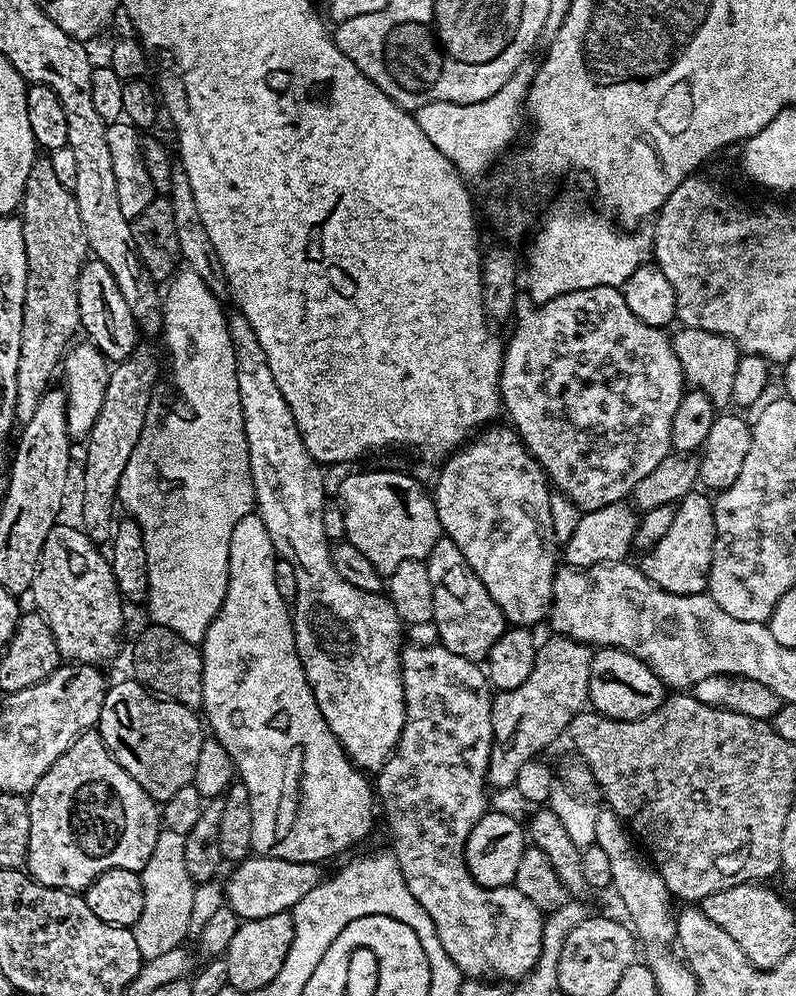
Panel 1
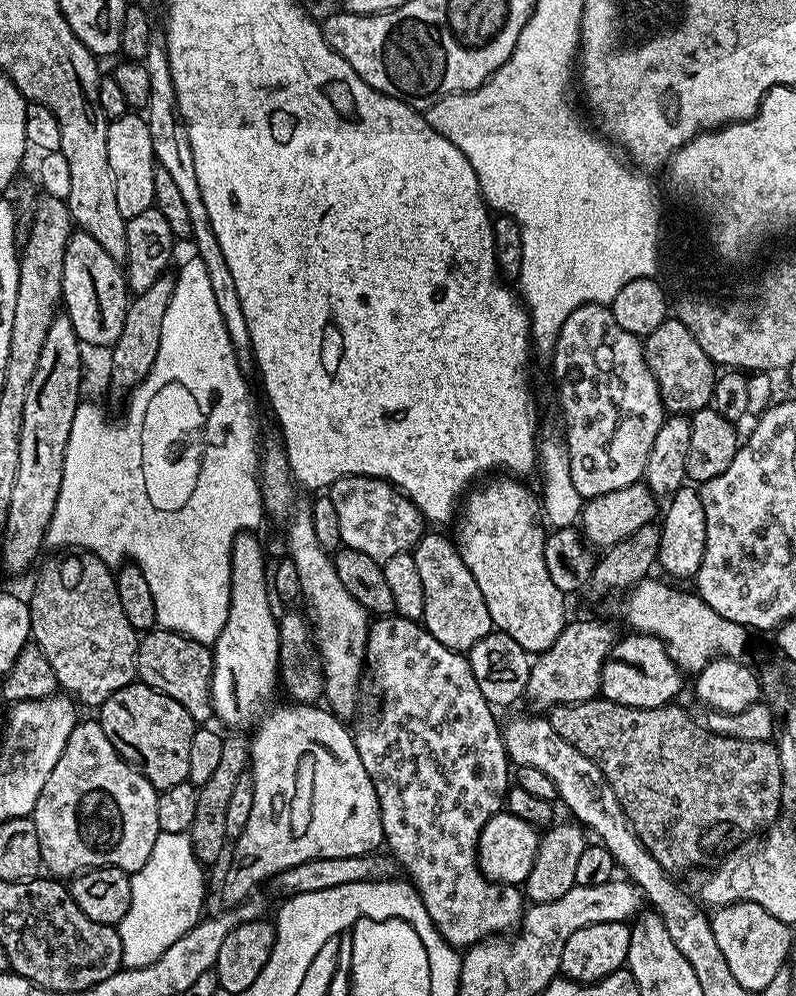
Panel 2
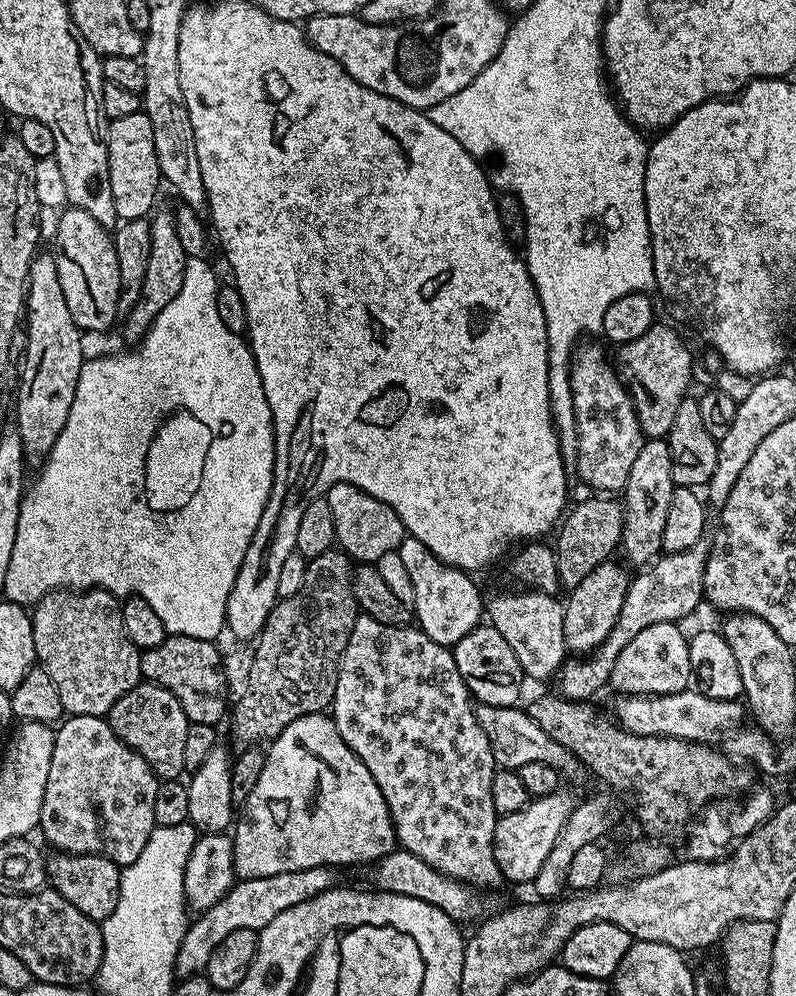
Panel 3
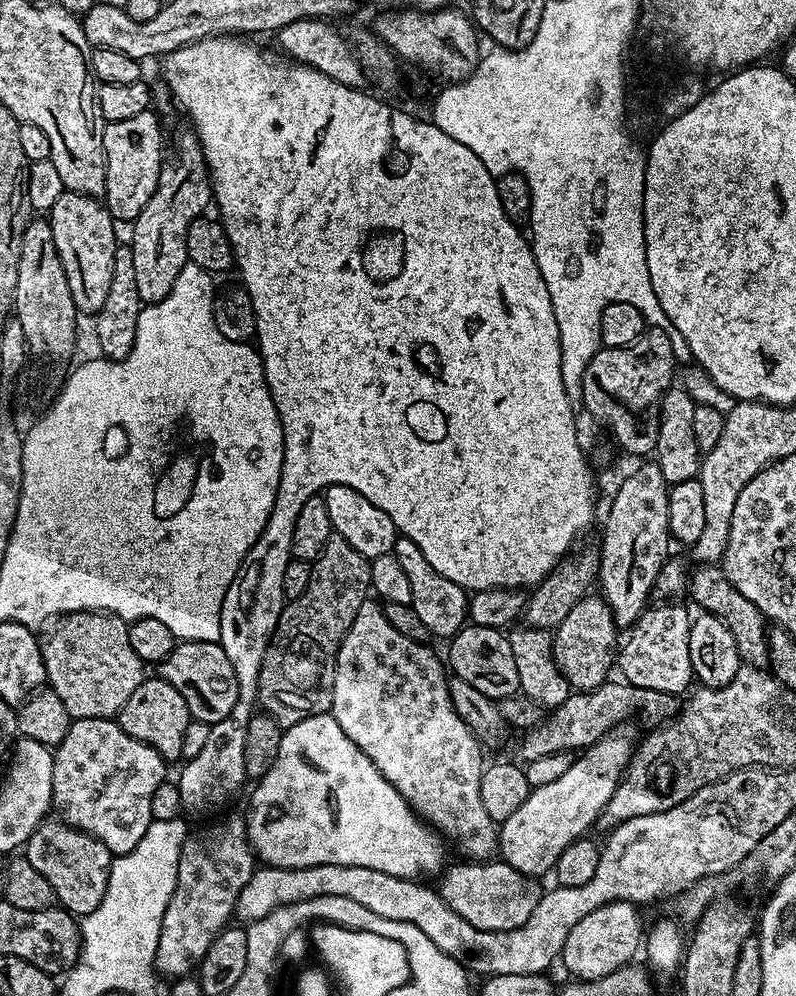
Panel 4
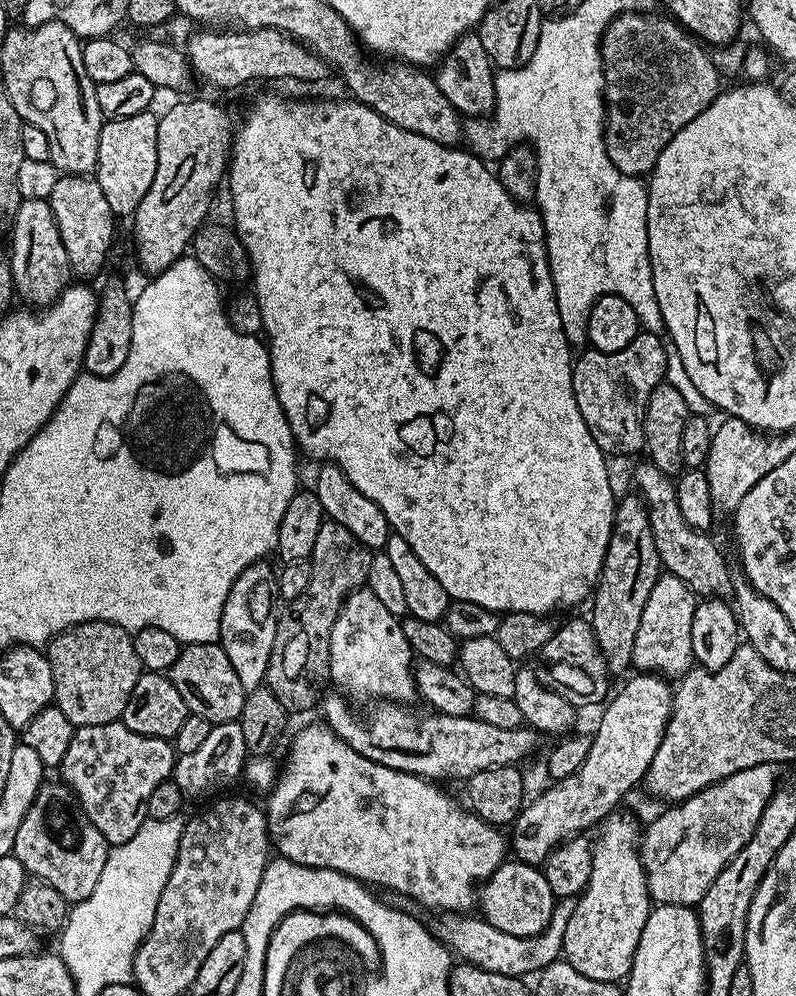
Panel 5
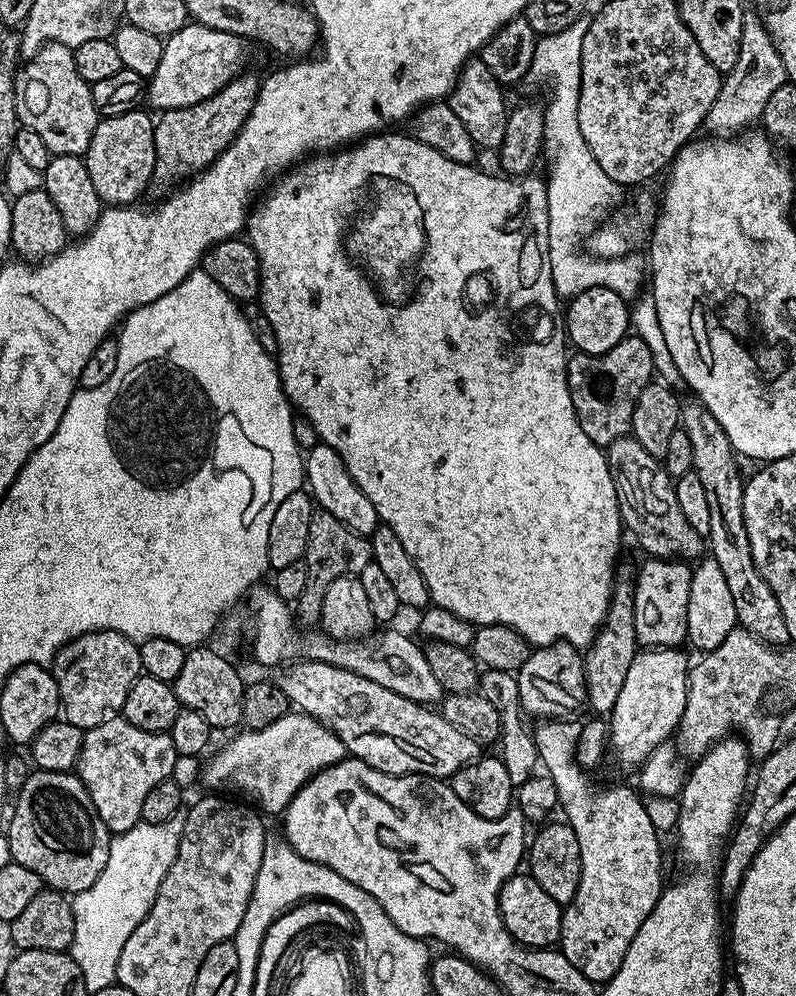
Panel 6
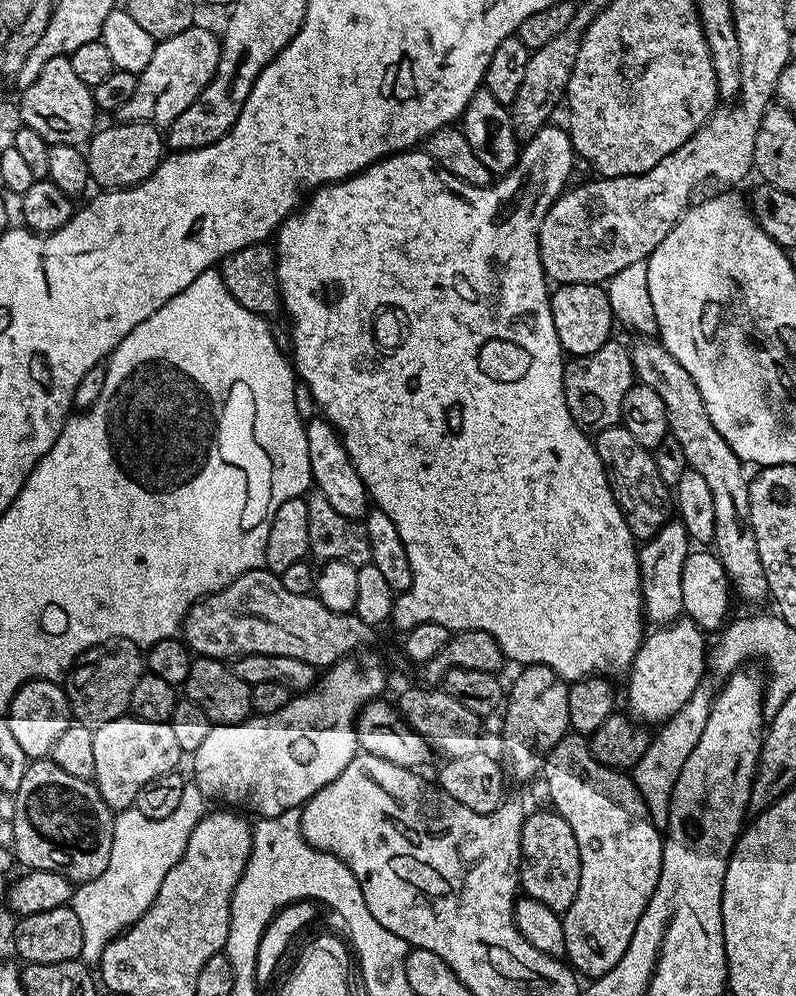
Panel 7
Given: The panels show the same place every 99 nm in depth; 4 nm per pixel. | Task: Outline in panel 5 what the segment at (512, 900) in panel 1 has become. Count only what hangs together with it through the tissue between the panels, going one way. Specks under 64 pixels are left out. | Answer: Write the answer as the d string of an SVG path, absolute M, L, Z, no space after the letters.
M368 587L357 588L344 599L334 626L330 630L328 674L349 697L377 696L380 702L412 702L416 700L414 653L402 634L400 620Z

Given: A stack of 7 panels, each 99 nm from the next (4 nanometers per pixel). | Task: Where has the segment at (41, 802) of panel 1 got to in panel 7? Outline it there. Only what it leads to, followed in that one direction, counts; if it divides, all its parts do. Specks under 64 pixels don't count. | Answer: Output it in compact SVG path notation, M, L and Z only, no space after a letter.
M125 714L114 718L114 722L106 722L94 730L94 774L98 794L111 808L119 814L125 808L135 805L142 786L146 786L159 776L175 772L181 766L182 753L178 746L174 730L168 723L146 722L138 717Z

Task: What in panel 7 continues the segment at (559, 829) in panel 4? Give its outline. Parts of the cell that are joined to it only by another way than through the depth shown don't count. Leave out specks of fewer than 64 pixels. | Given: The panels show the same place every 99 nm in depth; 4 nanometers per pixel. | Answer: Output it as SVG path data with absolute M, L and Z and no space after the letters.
M687 618L653 627L645 635L640 649L636 651L636 657L632 659L631 668L626 672L629 708L627 711L637 721L648 726L660 726L689 701L694 688L706 676L704 639L706 639L704 629Z

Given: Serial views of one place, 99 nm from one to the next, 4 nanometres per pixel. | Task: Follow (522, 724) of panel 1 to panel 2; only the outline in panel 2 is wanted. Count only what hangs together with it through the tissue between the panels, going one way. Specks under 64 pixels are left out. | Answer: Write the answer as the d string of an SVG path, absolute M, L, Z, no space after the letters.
M596 620L565 623L554 646L531 661L526 700L536 707L533 709L551 710L557 704L580 704L583 700L597 699L602 666L608 661L617 639L618 633L610 625L599 624Z

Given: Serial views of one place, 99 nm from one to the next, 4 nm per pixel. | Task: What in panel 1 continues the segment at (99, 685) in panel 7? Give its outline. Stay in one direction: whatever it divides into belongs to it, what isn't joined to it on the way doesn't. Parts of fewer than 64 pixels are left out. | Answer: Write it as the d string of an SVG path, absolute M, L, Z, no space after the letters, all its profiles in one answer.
M57 522L46 534L34 570L30 597L35 611L50 626L61 657L73 664L104 666L120 652L120 635L124 632L124 607L109 557L99 552L97 541L91 540L75 523Z

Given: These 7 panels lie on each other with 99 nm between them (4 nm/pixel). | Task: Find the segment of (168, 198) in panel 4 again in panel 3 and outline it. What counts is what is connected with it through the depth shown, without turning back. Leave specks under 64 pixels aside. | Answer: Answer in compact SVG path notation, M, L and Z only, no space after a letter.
M168 210L167 212L159 212L157 211L150 220L152 225L150 230L150 262L146 262L146 278L142 278L142 294L123 319L125 322L122 335L125 341L132 346L139 345L144 335L150 330L152 323L158 318L158 314L162 314L162 310L166 310L166 306L170 306L170 302L174 302L178 290L182 290L182 278L186 274L186 262L189 256L183 252L182 245L178 242L173 213Z

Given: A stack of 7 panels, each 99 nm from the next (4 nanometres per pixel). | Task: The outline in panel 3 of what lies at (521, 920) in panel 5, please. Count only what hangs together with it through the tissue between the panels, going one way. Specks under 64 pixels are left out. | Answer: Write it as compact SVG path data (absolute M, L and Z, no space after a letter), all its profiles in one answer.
M397 847L396 851L375 861L370 871L372 871L372 880L376 883L375 887L379 891L418 898L430 906L442 909L451 920L463 922L463 920L477 919L476 921L479 921L485 915L484 900L480 897L483 895L477 889L470 884L465 884L463 880L455 880L434 870L434 866L430 866L428 862L422 862L418 854L410 854L402 847Z

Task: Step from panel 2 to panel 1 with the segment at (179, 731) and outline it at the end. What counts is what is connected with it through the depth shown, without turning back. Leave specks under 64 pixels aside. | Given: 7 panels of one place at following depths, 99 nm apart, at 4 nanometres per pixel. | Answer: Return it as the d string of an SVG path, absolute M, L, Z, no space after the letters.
M134 678L127 679L113 683L105 692L98 731L118 766L146 790L151 800L163 802L192 783L206 728L193 709L149 692Z

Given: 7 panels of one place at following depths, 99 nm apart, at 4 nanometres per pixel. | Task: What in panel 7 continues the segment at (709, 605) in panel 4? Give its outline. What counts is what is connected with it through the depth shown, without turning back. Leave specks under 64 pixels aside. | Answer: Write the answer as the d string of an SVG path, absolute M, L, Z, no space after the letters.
M623 426L607 428L595 433L594 443L598 458L603 462L612 486L612 496L626 518L626 526L630 526L632 535L637 541L648 540L656 531L667 524L674 512L674 496L658 478L658 466L654 466L654 458L649 449L644 448Z

